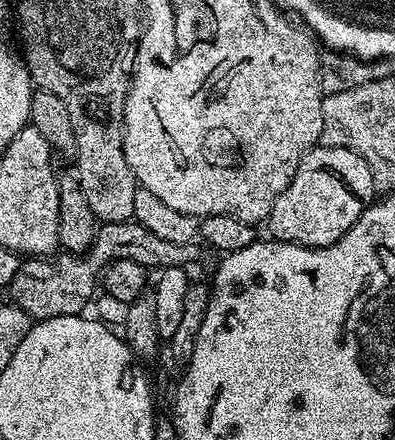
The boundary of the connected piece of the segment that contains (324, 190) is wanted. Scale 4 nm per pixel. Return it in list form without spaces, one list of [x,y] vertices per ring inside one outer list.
[[[315,146],[303,154],[292,182],[276,198],[268,217],[269,235],[273,239],[281,240],[283,244],[298,244],[305,250],[314,248],[325,250],[328,245],[335,244],[357,220],[361,220],[362,212],[370,207],[375,196],[376,189],[372,182],[372,174],[364,158],[357,156],[350,148]]]

